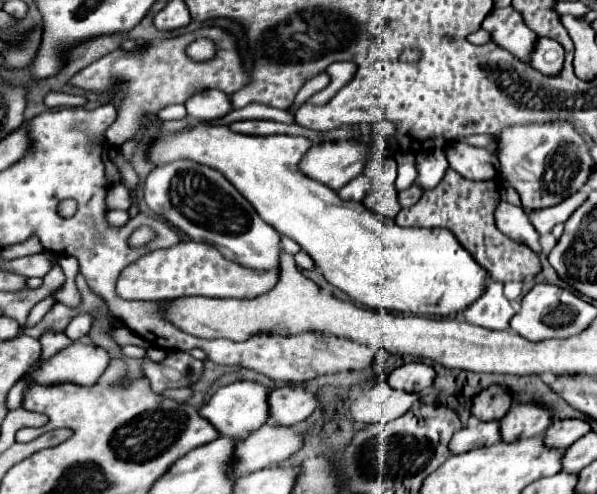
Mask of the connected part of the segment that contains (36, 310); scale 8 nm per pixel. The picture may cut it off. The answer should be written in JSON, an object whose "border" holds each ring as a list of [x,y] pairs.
{"border":[[[53,293],[51,295],[47,295],[47,299],[43,299],[43,301],[39,301],[33,309],[31,309],[31,313],[29,313],[29,325],[35,325],[51,307],[53,307],[53,303],[55,303],[55,297],[53,297]]]}

